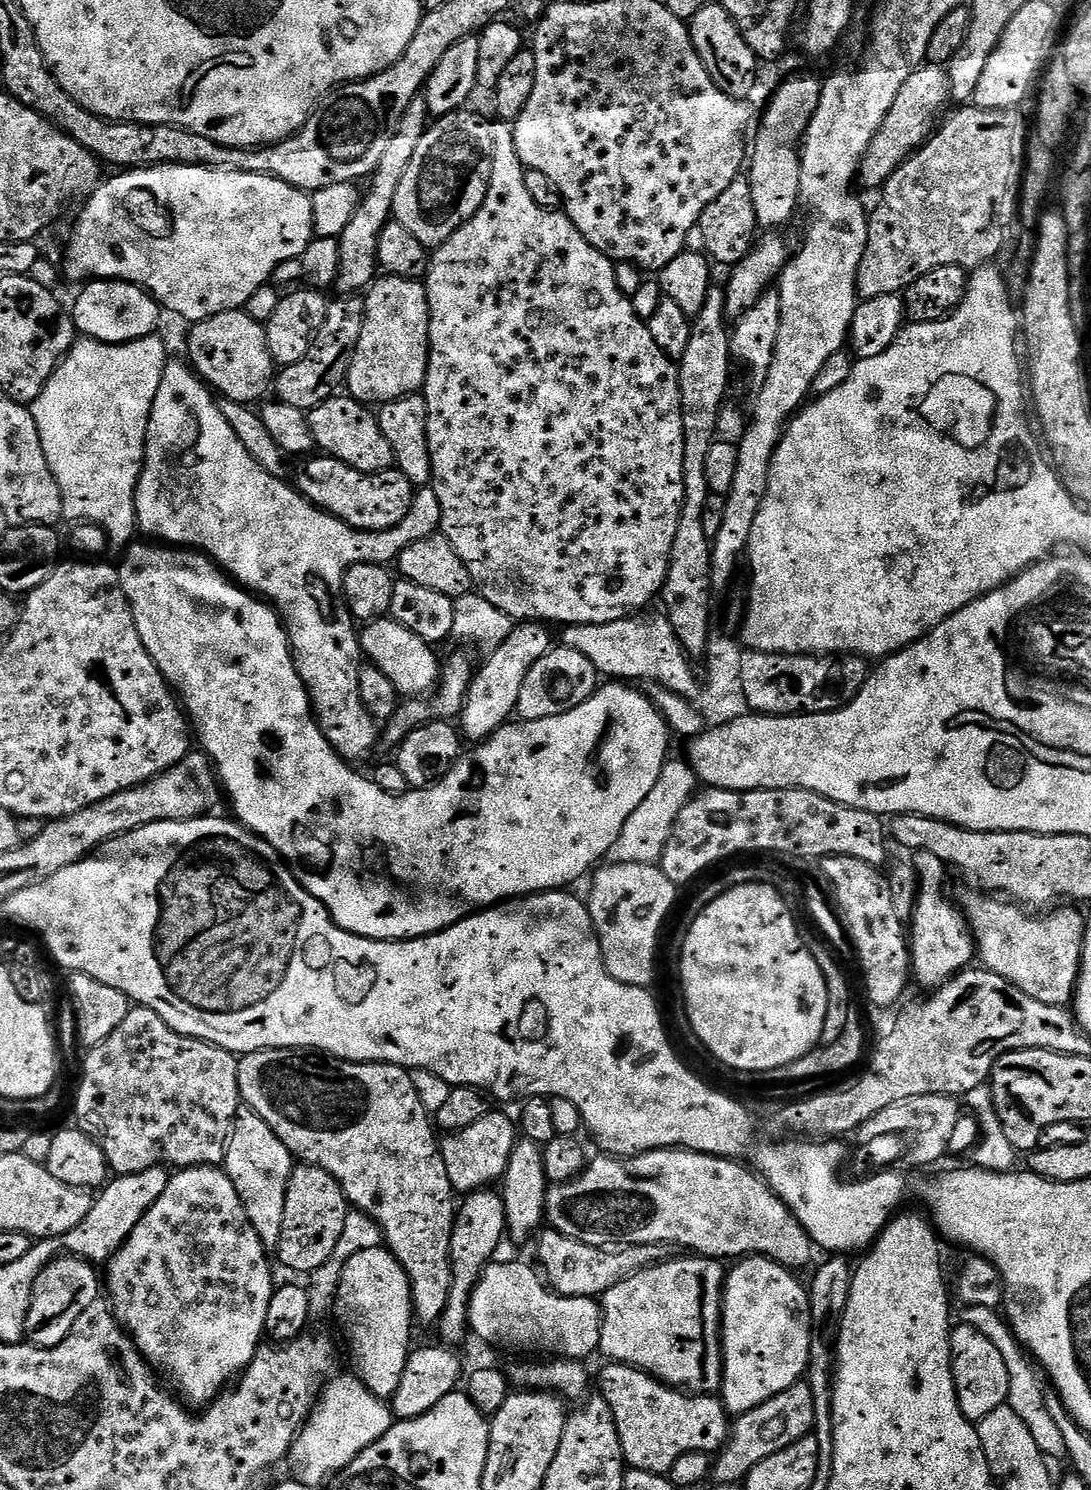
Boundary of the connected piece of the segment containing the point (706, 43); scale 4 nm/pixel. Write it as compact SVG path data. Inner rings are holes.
M718 2L702 6L702 10L698 10L698 14L694 14L694 18L688 24L688 32L718 90L737 98L751 97L751 92L756 88L758 61L731 14Z

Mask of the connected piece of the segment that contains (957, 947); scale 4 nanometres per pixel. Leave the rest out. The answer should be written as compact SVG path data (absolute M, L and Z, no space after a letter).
M920 854L914 860L916 875L919 881L919 893L916 901L915 912L910 919L910 955L912 958L911 975L927 990L935 990L941 984L952 979L957 972L963 972L974 960L974 937L969 929L968 922L963 912L955 903L952 904L944 897L944 872L946 865L938 858L927 854Z

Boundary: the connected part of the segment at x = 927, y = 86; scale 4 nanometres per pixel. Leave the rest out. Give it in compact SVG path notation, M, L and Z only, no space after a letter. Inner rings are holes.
M925 63L924 67L914 70L914 74L910 74L910 79L902 85L902 90L896 95L894 106L890 106L886 122L878 126L878 134L874 134L874 142L870 142L866 150L860 163L859 183L864 183L868 188L883 189L884 183L892 177L894 170L901 168L908 161L908 157L931 138L945 115L944 107L950 104L951 100L952 91L947 67Z

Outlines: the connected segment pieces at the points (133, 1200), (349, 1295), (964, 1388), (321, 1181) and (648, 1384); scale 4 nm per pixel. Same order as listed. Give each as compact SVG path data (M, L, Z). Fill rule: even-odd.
M164 1166L109 1179L95 1193L90 1214L86 1214L86 1218L82 1218L82 1222L78 1222L74 1230L70 1230L62 1237L65 1248L63 1251L78 1256L93 1266L100 1266L111 1260L112 1255L124 1245L126 1238L130 1238L134 1226L142 1222L146 1210L150 1210L150 1206L154 1206L154 1202L162 1198L169 1179L169 1169Z
M378 1247L374 1250L359 1251L358 1254L347 1260L346 1266L343 1268L343 1276L339 1282L339 1292L336 1295L336 1307L334 1309L334 1317L336 1316L347 1340L350 1344L350 1352L353 1356L351 1371L363 1382L368 1389L378 1398L383 1400L391 1399L397 1392L398 1384L401 1382L401 1375L405 1372L408 1365L408 1355L412 1349L412 1324L414 1325L415 1308L412 1304L412 1284L409 1282L409 1276L406 1274L396 1258L385 1247Z
M960 1322L952 1330L952 1377L958 1394L958 1406L962 1414L973 1422L986 1418L986 1414L998 1410L1008 1403L1007 1391L1010 1390L1010 1379L1006 1372L1009 1357L1004 1356L986 1338L978 1334L974 1326Z
M303 1162L297 1163L290 1174L290 1182L288 1183L288 1189L286 1190L286 1214L282 1214L282 1238L274 1250L275 1255L280 1255L281 1262L292 1272L311 1274L314 1270L318 1270L318 1266L322 1266L322 1262L326 1262L326 1260L330 1258L330 1254L334 1254L334 1246L338 1246L338 1238L342 1238L342 1229L346 1227L346 1214L349 1211L350 1205L347 1198L344 1197L342 1186L335 1178L333 1178L333 1176L331 1176L331 1174L329 1174L329 1172L322 1170L318 1166L314 1166L313 1164L306 1164Z
M608 1362L603 1366L598 1392L606 1398L614 1414L622 1454L632 1468L668 1474L682 1454L716 1454L728 1443L730 1416L728 1420L723 1399L712 1394L689 1394L679 1388L669 1388L656 1377L631 1368L629 1364Z

